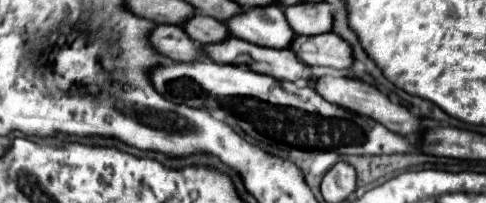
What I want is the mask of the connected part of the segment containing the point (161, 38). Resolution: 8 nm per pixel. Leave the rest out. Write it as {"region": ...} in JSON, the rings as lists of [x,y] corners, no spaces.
{"region":[[[158,24],[150,36],[148,36],[150,46],[160,54],[170,60],[198,60],[202,58],[200,46],[196,46],[180,26],[170,26],[170,24]]]}

